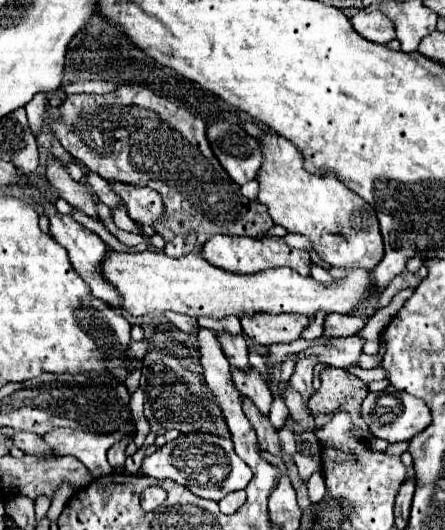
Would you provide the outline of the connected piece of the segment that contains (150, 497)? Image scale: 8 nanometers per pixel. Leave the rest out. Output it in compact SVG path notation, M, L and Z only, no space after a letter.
M158 486L146 488L146 490L142 492L142 508L144 508L146 512L156 510L164 500L166 500L166 492L164 492L162 488L158 488Z

